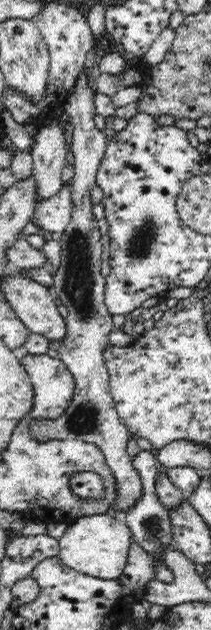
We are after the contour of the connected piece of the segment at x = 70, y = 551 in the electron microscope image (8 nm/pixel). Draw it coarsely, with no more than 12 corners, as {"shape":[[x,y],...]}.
{"shape":[[115,514],[76,518],[64,565],[97,579],[125,570],[131,531]]}

